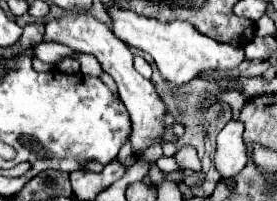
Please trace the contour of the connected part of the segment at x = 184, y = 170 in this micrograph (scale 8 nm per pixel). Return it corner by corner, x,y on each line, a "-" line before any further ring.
191,146
183,147
174,155
174,159
176,159
181,171
168,173
168,177
171,180
178,181
188,173
201,171
201,161
198,158
197,151

